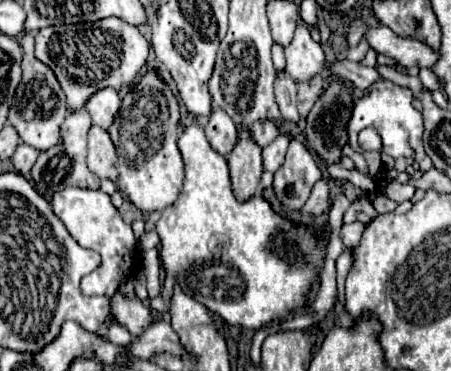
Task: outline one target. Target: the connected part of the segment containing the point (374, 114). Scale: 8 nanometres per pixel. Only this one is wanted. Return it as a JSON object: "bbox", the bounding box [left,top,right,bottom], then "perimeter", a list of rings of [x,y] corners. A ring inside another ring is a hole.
{"bbox":[347,80,433,182],"perimeter":[[[385,80],[375,82],[369,90],[365,90],[365,96],[355,98],[355,108],[351,110],[351,120],[347,122],[349,146],[355,152],[365,154],[365,160],[369,164],[369,178],[373,182],[379,180],[379,174],[383,170],[383,162],[381,162],[381,154],[379,152],[363,152],[359,142],[357,142],[359,130],[363,130],[367,126],[373,126],[381,134],[381,138],[383,138],[383,154],[389,154],[393,158],[397,158],[397,156],[415,156],[417,162],[419,162],[421,172],[427,172],[433,166],[431,158],[425,154],[423,142],[421,142],[423,116],[421,116],[421,112],[417,112],[411,106],[411,100],[413,100],[413,92],[409,88],[401,88],[401,86],[397,86],[393,82],[385,82]]]}

